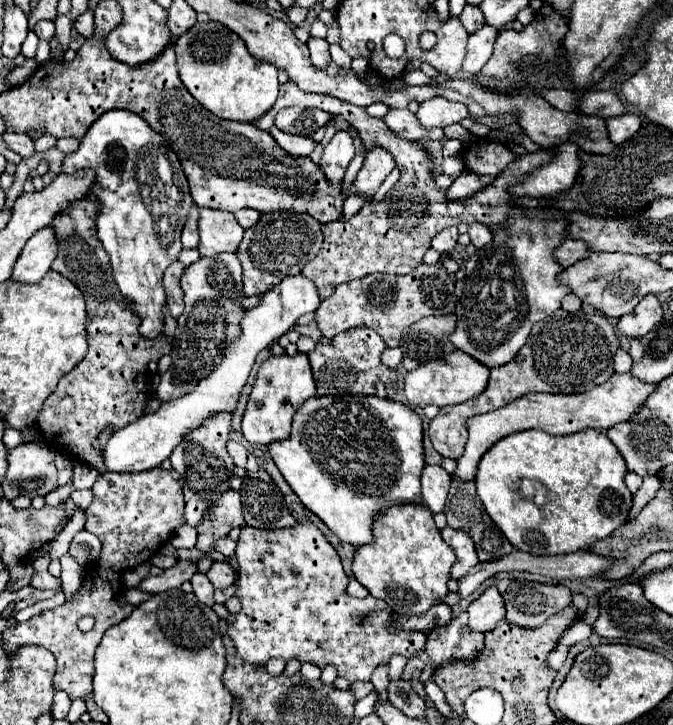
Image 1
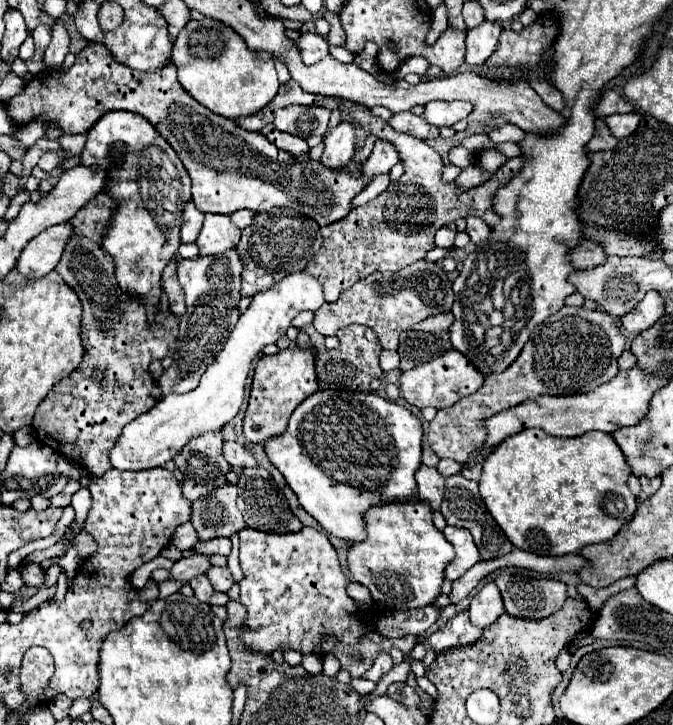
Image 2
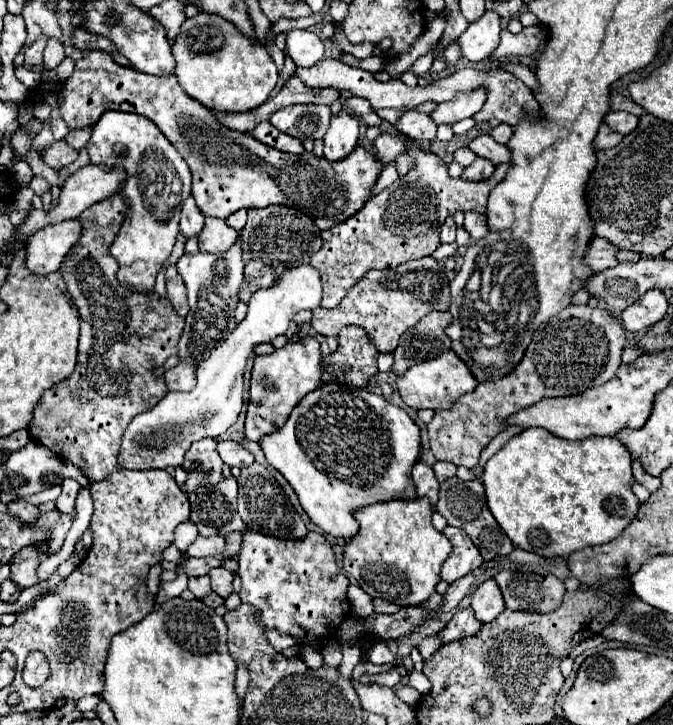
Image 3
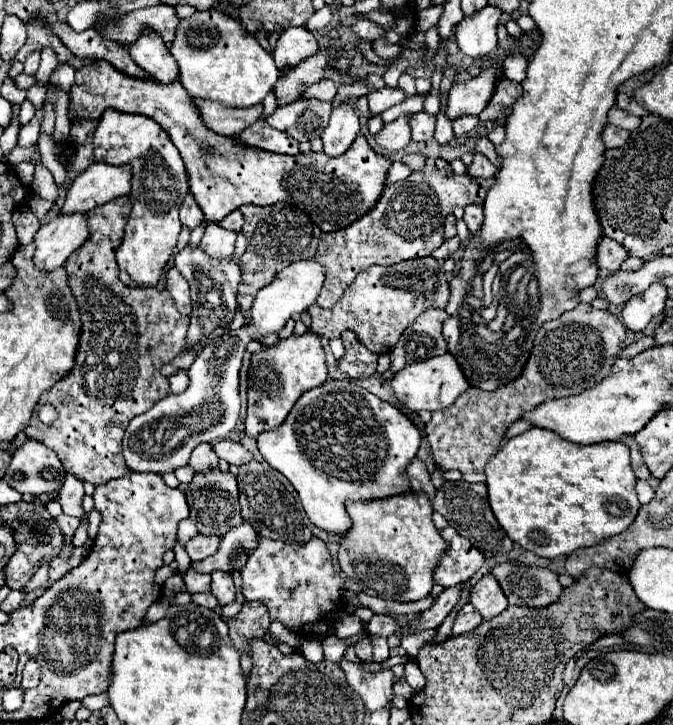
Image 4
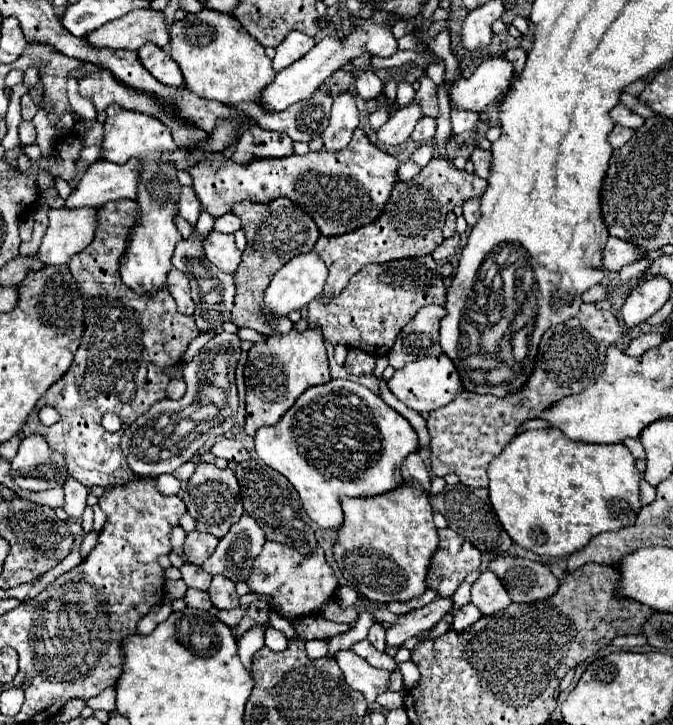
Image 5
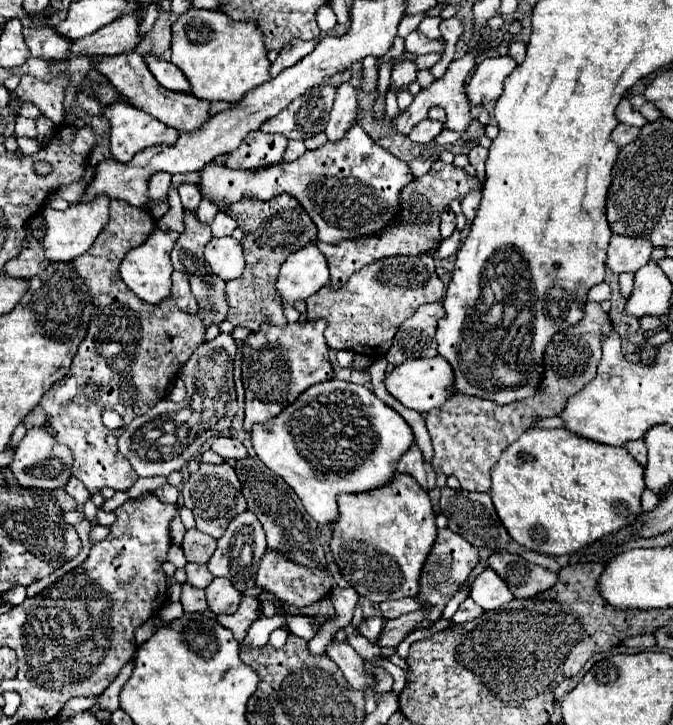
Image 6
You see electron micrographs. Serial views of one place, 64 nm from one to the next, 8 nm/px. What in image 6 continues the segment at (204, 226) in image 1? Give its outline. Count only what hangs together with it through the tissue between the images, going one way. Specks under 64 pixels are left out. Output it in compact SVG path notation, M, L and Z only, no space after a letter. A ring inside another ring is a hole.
M232 236L212 238L204 248L204 256L210 270L224 282L234 280L244 272L244 254L240 242Z

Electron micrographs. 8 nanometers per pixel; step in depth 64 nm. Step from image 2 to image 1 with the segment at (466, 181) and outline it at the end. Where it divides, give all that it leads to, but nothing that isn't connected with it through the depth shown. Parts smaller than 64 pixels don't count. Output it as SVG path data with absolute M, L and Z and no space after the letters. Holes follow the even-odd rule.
M462 172L452 186L448 188L448 198L464 198L464 196L472 196L476 194L480 188L486 188L494 178L492 176L476 176L474 172Z

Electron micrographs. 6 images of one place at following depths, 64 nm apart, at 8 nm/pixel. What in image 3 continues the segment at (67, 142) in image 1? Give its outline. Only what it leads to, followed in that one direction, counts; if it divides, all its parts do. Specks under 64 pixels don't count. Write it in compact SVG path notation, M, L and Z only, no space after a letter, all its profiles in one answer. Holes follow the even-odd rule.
M92 126L74 128L74 130L70 130L70 134L66 136L66 142L68 142L72 148L80 150L80 148L84 148L84 146L88 144L88 140L90 140L90 132L92 132Z

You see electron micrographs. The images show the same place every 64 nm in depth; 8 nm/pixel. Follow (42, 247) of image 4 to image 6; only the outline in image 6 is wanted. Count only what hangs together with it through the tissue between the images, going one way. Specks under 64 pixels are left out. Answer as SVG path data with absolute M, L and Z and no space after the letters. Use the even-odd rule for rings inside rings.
M96 196L94 200L72 204L70 208L62 212L54 208L46 208L42 212L48 226L42 242L46 250L46 258L52 262L72 262L80 254L84 254L92 246L92 242L98 238L98 234L104 230L104 226L108 224L108 206L110 206L108 196Z

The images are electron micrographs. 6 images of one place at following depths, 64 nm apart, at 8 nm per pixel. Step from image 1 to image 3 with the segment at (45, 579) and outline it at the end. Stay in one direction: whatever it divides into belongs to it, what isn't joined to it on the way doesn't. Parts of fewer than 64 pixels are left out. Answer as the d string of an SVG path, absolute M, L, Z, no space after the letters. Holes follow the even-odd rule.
M22 548L12 558L12 572L10 580L18 588L28 588L36 584L36 570L38 570L38 548Z

